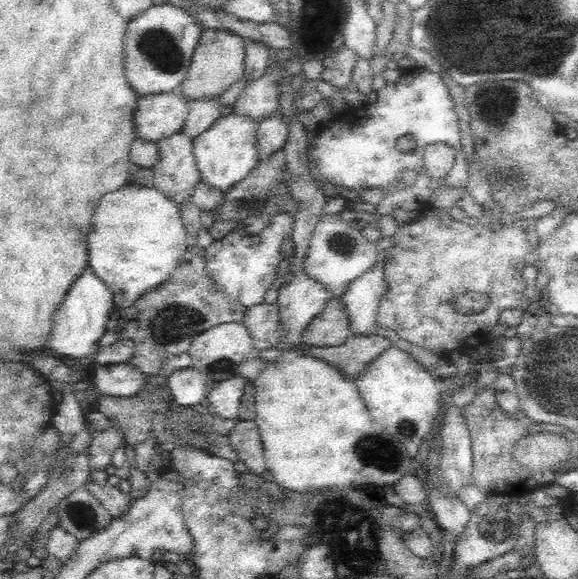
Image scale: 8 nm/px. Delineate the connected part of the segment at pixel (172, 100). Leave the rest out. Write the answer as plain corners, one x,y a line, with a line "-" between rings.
180,92
138,96
133,121
137,138
155,143
180,133
188,117
188,98

